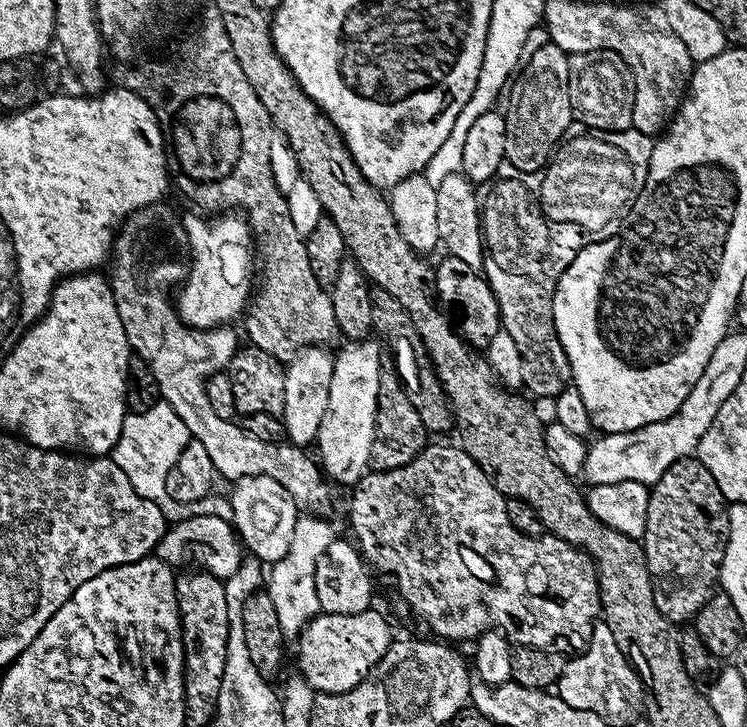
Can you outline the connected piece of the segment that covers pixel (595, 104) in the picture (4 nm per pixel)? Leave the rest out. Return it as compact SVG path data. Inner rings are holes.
M610 50L573 52L568 58L568 89L573 109L580 112L591 127L605 128L607 132L621 132L633 127L636 87L632 72L618 54Z

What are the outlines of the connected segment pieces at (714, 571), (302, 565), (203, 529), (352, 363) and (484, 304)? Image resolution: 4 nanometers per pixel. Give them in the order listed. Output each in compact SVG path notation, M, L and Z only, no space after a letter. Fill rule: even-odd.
M685 458L674 462L674 466L670 466L666 474L662 474L662 478L658 478L658 482L651 485L642 537L644 557L652 575L652 587L656 589L654 606L662 610L666 619L680 626L695 617L697 610L717 587L720 563L727 542L728 508L722 490L718 490L718 482L714 482L714 474L710 474L710 470L706 470L706 466L702 466L698 458Z
M304 514L294 526L294 538L290 538L290 550L276 564L271 565L266 576L266 591L278 613L278 622L282 622L285 637L296 638L303 632L305 624L321 615L316 585L316 567L318 558L326 554L326 546L334 539L332 528L319 515Z
M191 516L185 520L175 521L165 531L164 537L156 543L155 559L172 565L180 570L193 560L197 569L209 572L219 580L228 580L242 563L242 545L231 520L223 520L217 516ZM184 564L184 565L183 565Z
M372 338L348 342L345 345L334 356L330 398L326 398L326 414L322 414L322 426L316 435L314 448L320 451L318 464L323 473L331 481L337 480L340 484L351 486L358 483L364 473L369 471L370 442L374 442L378 406L381 345Z
M445 255L443 259L444 261L440 265L437 263L434 268L437 297L449 317L458 321L460 337L471 348L488 349L494 336L502 329L500 300L493 294L487 279L477 269L466 266L466 262L462 262L462 258Z

